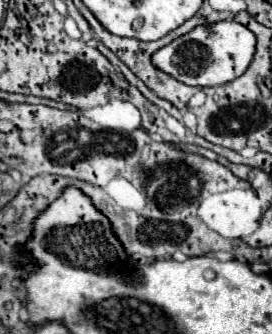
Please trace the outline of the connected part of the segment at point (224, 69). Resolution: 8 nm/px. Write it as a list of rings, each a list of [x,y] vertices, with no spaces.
[[[235,20],[197,26],[153,54],[153,64],[189,86],[221,86],[245,74],[255,54],[255,34]]]

